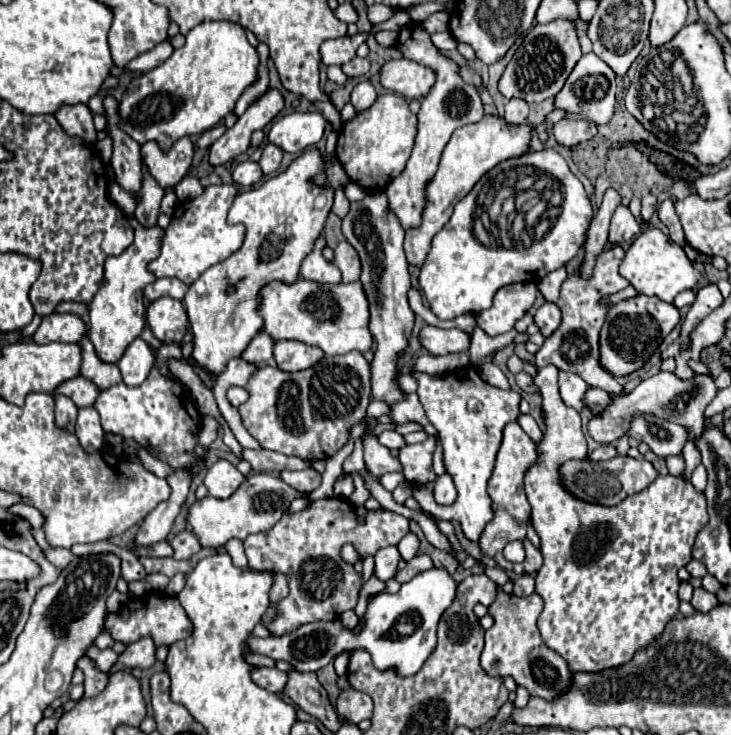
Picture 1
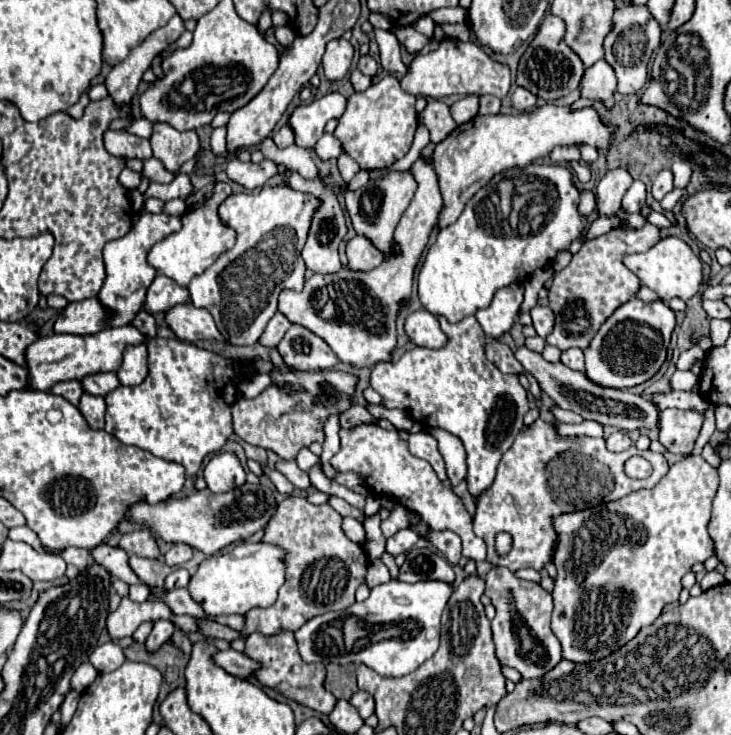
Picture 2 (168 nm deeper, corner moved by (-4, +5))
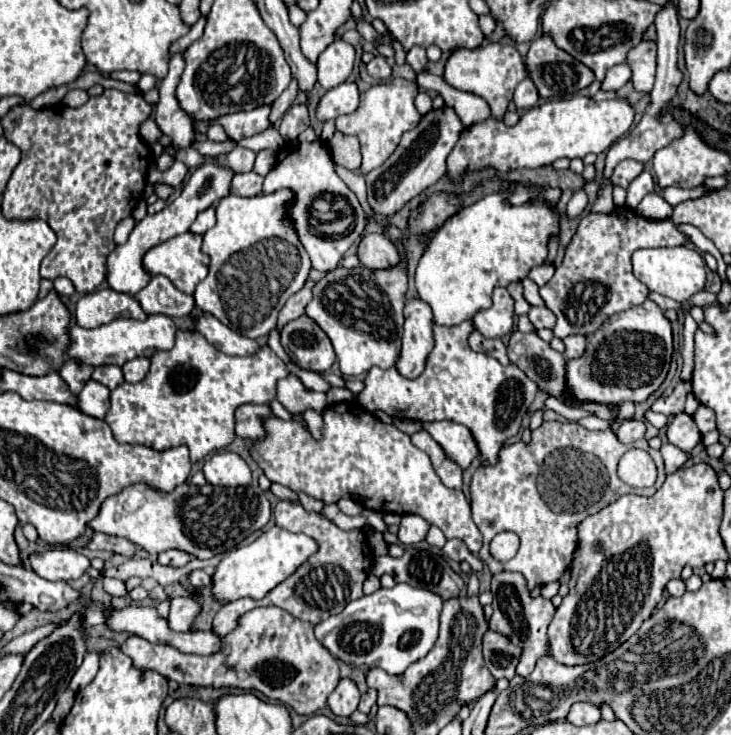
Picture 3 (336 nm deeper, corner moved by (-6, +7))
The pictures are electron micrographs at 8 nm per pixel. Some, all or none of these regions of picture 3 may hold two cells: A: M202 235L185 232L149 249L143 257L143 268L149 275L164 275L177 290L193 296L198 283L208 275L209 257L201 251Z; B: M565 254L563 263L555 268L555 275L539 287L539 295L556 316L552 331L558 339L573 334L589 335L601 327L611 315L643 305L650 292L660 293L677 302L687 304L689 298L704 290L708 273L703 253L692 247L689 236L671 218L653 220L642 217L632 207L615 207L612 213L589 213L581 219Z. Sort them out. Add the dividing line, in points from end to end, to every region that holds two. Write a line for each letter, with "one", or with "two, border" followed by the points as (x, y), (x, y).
A: one
B: two, border (690, 245), (641, 247), (631, 255), (632, 272), (650, 291)

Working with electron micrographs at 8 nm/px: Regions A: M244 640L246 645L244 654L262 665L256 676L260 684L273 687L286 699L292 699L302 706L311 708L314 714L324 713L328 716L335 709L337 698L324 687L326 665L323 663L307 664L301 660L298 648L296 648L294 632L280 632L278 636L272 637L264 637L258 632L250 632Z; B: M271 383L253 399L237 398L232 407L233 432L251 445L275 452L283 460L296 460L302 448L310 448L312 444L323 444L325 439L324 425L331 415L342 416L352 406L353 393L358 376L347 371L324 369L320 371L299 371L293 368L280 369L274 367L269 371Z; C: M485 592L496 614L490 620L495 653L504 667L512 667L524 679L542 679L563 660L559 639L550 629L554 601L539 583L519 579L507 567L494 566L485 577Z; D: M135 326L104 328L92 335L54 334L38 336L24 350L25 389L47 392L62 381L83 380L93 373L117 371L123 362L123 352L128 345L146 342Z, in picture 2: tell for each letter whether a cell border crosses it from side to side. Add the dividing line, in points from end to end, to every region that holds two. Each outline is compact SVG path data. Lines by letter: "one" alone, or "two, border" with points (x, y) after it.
A: one
B: one
C: one
D: one

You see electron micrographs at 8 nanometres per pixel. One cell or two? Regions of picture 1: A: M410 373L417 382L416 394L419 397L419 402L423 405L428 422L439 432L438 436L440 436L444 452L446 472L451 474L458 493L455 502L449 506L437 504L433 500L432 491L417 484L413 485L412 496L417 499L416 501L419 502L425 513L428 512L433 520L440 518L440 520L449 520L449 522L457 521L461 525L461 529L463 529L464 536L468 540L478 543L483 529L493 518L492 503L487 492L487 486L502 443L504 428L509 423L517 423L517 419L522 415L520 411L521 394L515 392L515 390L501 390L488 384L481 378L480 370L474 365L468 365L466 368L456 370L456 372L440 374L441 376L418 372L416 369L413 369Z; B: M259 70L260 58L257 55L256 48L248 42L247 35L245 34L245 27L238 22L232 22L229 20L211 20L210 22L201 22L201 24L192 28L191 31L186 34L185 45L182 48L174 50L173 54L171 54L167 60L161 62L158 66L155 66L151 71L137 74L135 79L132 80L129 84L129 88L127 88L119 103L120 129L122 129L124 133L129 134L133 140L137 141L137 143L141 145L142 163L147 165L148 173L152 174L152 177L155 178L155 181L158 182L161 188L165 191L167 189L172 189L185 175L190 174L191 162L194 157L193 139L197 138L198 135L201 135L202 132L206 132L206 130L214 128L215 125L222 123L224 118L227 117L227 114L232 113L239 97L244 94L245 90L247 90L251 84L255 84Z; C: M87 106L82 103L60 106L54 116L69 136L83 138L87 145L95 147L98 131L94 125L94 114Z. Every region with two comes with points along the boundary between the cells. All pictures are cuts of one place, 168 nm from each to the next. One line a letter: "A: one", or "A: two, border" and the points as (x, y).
A: one
B: two, border (193, 138), (184, 135), (166, 150), (154, 140), (145, 141), (141, 145)
C: one

